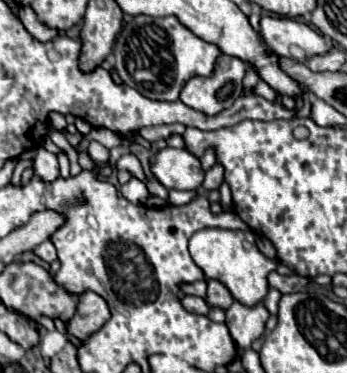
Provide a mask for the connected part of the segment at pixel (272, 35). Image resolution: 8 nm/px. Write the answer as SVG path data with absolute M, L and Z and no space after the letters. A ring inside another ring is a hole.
M264 16L260 20L260 34L262 34L264 42L278 56L284 56L290 60L294 60L290 56L290 46L300 46L308 56L330 52L330 42L326 40L326 36L316 32L308 24L296 22L292 18Z

